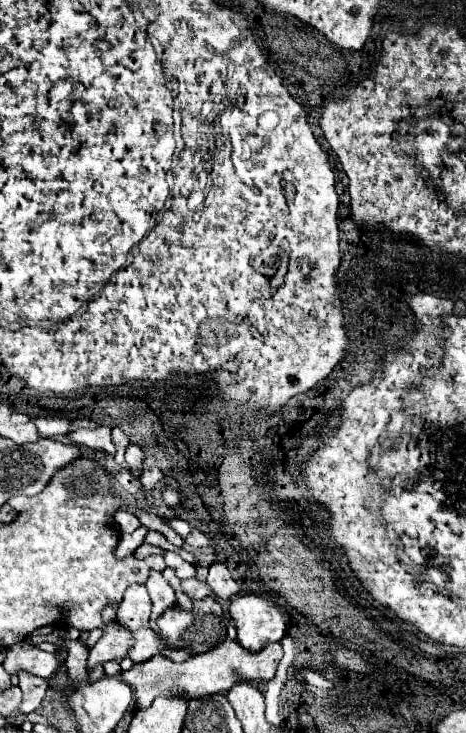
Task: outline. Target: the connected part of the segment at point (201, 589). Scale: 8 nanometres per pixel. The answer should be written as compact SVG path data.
M197 578L181 580L181 588L183 588L183 592L189 596L189 600L203 600L205 596L211 596L211 590L207 588L207 584L199 582Z

